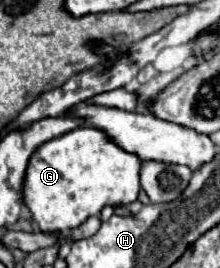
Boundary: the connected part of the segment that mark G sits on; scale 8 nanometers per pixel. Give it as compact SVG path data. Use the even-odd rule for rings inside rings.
M77 127L57 139L43 143L31 157L27 167L27 177L23 185L25 205L33 213L33 221L39 223L41 231L71 231L85 223L89 217L101 213L103 207L111 205L129 205L137 201L139 195L139 171L141 159L133 153L127 153L117 143L113 143L101 129L95 127Z

